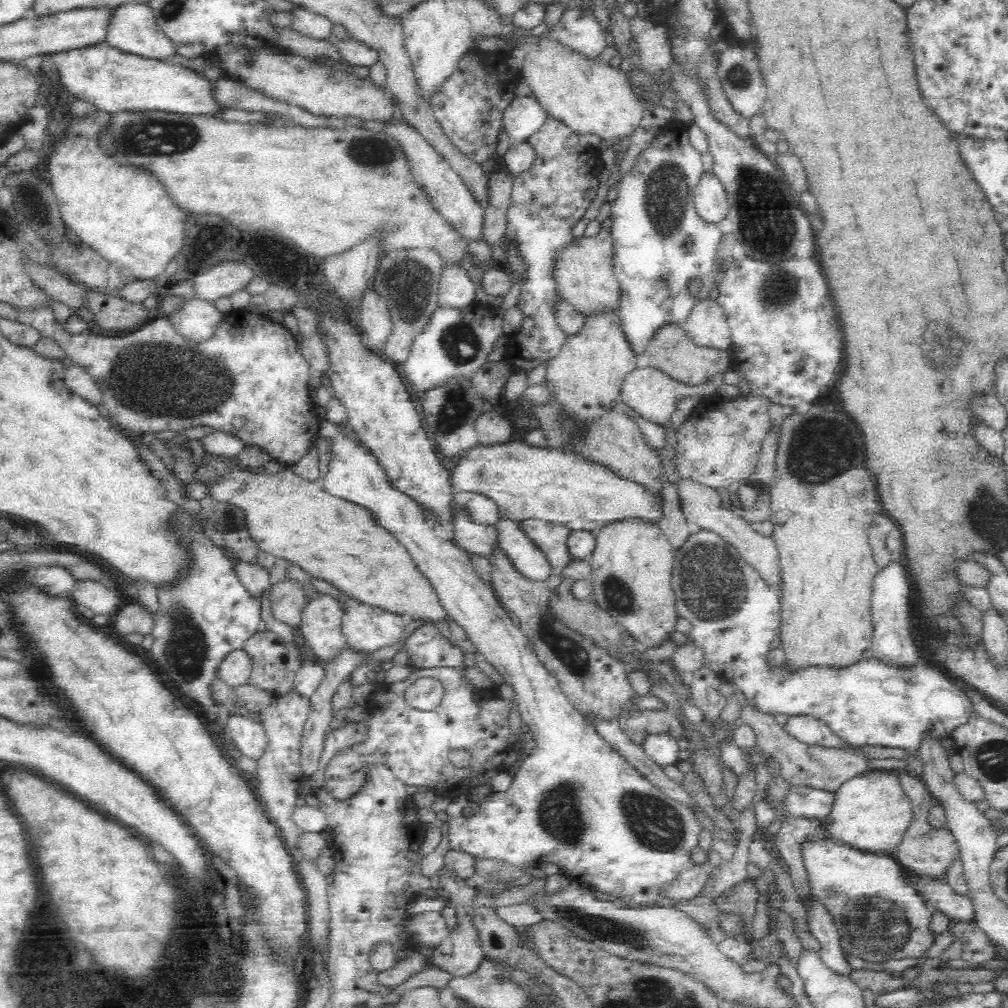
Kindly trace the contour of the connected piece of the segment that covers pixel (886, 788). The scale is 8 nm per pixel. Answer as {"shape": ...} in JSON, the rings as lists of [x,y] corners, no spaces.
{"shape":[[[868,768],[850,777],[833,792],[830,814],[822,820],[820,826],[836,843],[868,852],[880,850],[888,852],[886,856],[890,856],[913,818],[913,806],[904,792],[901,772]]]}

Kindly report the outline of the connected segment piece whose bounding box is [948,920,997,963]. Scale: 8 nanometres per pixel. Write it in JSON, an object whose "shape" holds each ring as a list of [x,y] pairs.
{"shape":[[[975,920],[970,921],[950,921],[948,927],[953,928],[956,936],[965,937],[963,944],[965,959],[972,963],[983,963],[994,956],[997,947],[989,940],[987,934],[977,925]]]}

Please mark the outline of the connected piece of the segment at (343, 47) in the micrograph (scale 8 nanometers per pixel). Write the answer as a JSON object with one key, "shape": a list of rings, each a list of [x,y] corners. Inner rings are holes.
{"shape":[[[331,33],[326,38],[320,39],[328,43],[328,45],[332,45],[340,54],[341,60],[354,66],[370,67],[379,60],[379,54],[373,48],[370,48],[370,46],[351,34],[349,34],[348,38],[338,38],[338,36]]]}

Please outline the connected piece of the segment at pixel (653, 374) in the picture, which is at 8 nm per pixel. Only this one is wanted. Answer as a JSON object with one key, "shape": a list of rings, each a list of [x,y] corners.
{"shape":[[[650,364],[632,368],[630,372],[626,372],[622,379],[623,382],[619,392],[619,399],[626,405],[632,407],[643,418],[658,425],[664,424],[670,418],[674,400],[680,394],[684,394],[684,392],[708,392],[710,390],[708,384],[702,384],[698,388],[692,388],[692,386],[676,380],[674,377],[666,374],[662,369]]]}

